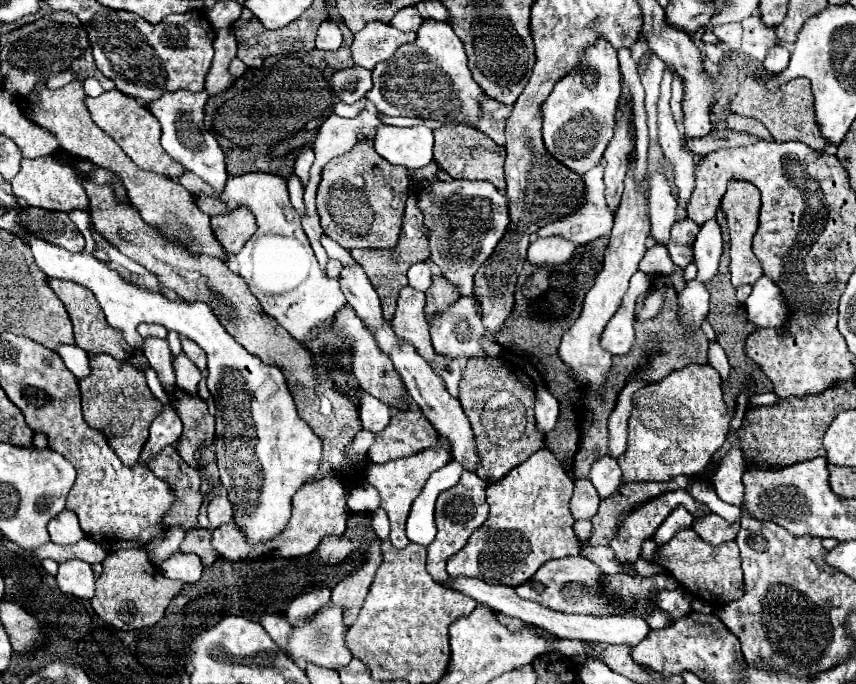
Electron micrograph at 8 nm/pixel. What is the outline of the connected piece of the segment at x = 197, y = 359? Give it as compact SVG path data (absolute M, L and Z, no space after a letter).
M182 338L182 350L184 350L184 354L204 372L206 370L206 354L204 354L204 350L196 344L196 342L192 342L192 340L188 340L188 338Z

